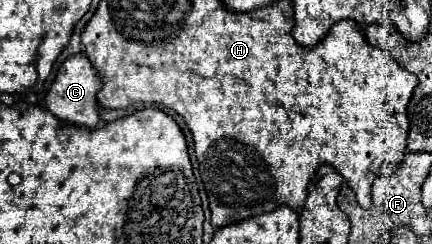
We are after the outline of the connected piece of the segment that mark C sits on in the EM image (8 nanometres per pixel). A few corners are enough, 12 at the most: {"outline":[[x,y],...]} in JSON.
{"outline":[[82,53],[58,67],[46,107],[94,129],[102,79]]}

